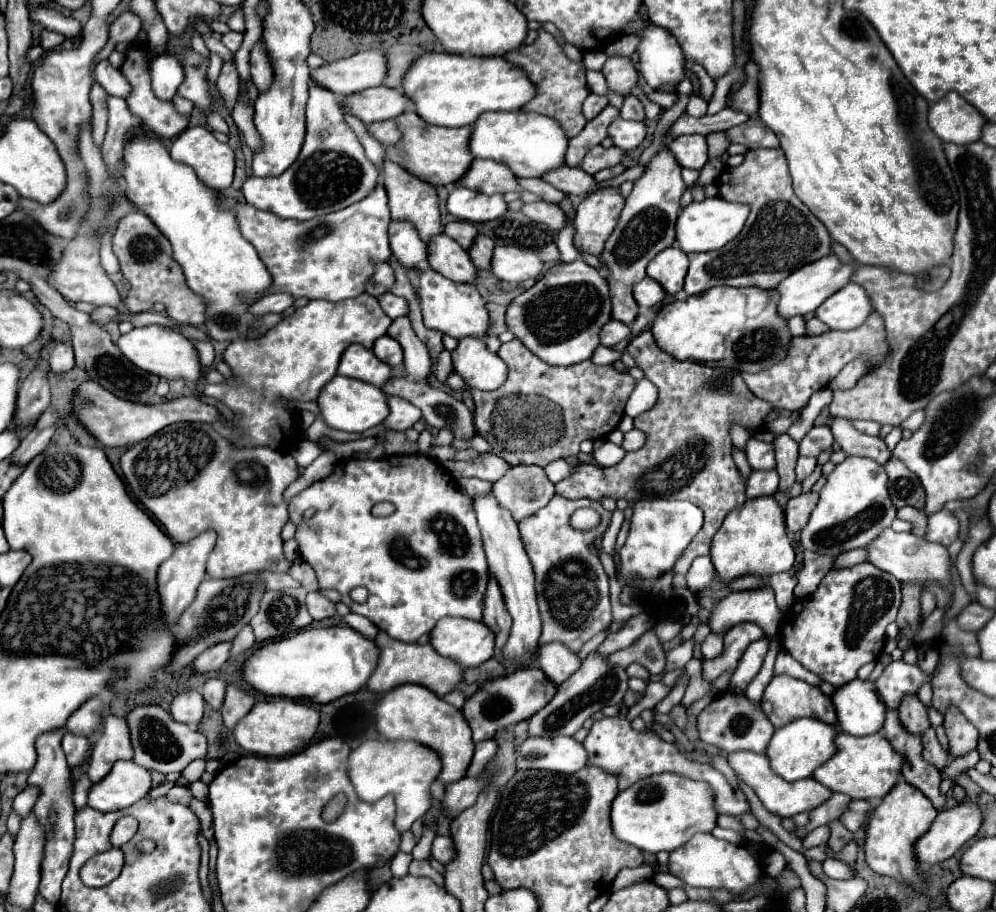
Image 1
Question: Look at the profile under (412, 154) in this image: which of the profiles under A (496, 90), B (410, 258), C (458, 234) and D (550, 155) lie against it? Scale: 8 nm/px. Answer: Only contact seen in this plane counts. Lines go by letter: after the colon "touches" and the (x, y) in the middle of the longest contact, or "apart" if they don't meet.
A: touches (435, 124)
B: apart
C: apart
D: touches (467, 143)

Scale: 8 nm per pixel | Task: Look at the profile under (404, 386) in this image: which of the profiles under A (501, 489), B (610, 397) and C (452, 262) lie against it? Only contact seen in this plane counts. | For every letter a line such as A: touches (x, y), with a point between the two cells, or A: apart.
A: apart
B: touches (474, 423)
C: apart

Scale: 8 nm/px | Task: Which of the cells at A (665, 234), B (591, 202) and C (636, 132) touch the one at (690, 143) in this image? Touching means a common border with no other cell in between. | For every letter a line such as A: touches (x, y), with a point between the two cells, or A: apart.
A: touches (674, 154)
B: apart
C: apart

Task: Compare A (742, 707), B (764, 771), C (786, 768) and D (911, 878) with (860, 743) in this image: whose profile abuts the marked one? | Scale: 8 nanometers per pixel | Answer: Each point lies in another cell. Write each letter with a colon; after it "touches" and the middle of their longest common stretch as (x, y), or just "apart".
A: apart
B: touches (823, 784)
C: touches (831, 756)
D: touches (889, 790)

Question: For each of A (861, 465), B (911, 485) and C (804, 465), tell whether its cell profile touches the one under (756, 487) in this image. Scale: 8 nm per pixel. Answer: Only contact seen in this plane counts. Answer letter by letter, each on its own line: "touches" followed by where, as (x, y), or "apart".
A: apart
B: apart
C: apart

